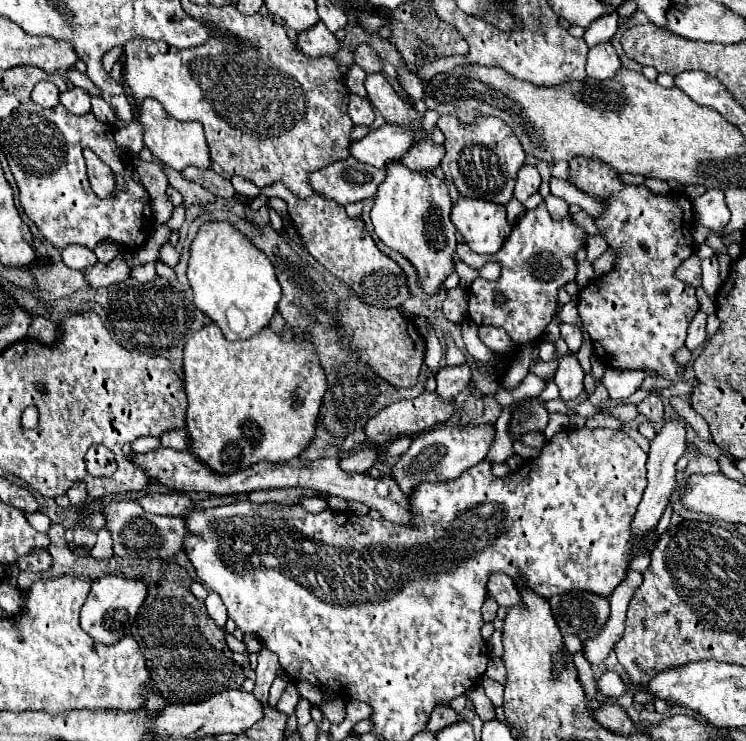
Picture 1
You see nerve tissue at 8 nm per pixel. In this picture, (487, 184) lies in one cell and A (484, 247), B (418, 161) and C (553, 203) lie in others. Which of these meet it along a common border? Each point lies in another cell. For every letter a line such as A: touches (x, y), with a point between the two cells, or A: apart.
A: touches (483, 199)
B: touches (443, 156)
C: apart

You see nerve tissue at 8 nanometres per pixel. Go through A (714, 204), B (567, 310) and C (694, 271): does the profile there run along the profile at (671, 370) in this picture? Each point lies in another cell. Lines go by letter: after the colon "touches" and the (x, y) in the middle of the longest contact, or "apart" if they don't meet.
A: touches (693, 211)
B: touches (579, 314)
C: touches (680, 279)

